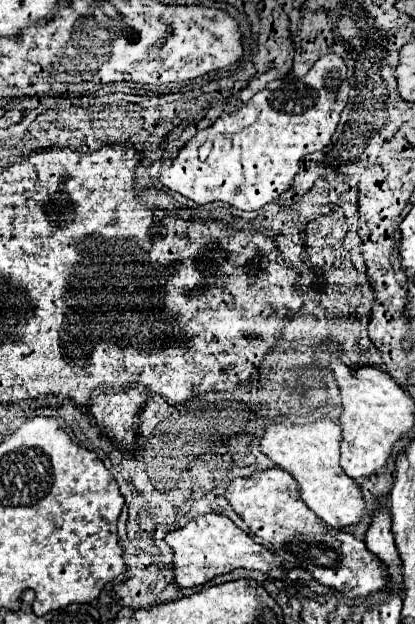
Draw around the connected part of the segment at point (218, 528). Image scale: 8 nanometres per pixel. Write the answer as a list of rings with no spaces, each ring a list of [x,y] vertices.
[[[206,514],[190,520],[186,526],[172,530],[164,536],[166,544],[174,550],[172,560],[172,582],[178,588],[198,588],[206,582],[214,580],[218,574],[226,574],[236,568],[266,572],[270,578],[280,580],[284,576],[284,568],[274,562],[274,554],[264,546],[256,544],[244,530],[240,530],[230,518],[220,514]]]

